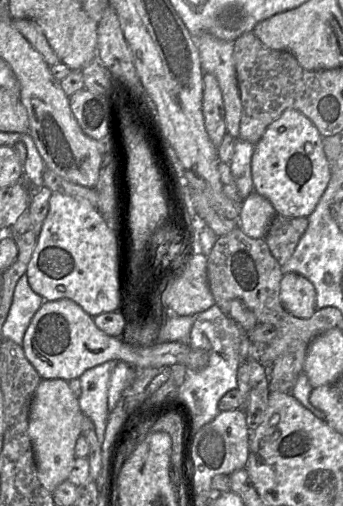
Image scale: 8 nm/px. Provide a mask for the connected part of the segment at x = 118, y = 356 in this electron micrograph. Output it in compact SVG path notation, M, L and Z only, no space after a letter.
M62 298L44 302L34 314L27 327L22 348L27 360L41 379L79 378L86 370L106 361L123 361L134 368L170 367L184 365L187 369L200 371L209 361L206 351L181 342L138 341L133 331L122 337L111 337L96 327L93 317L74 301Z

